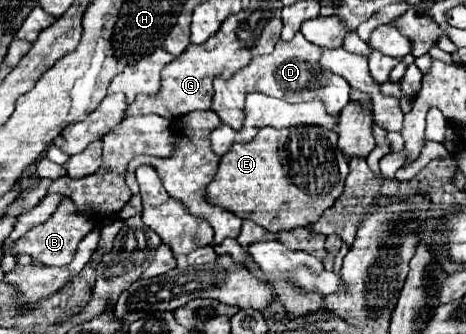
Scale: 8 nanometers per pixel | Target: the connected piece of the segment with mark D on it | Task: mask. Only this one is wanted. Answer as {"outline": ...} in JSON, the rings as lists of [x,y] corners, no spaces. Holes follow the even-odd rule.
{"outline":[[[297,32],[297,36],[293,36],[293,40],[289,40],[289,42],[279,40],[271,54],[263,54],[263,56],[253,58],[247,66],[237,70],[229,80],[221,80],[221,78],[213,80],[215,94],[213,94],[211,110],[217,112],[221,122],[229,124],[231,128],[241,128],[243,126],[245,94],[247,92],[263,92],[267,96],[283,98],[287,102],[309,100],[311,96],[317,94],[319,100],[323,100],[323,104],[327,104],[327,112],[339,114],[343,110],[343,106],[349,102],[351,86],[341,76],[335,76],[331,72],[323,72],[323,68],[319,68],[319,52],[321,52],[321,48],[307,42],[301,32]],[[315,64],[317,64],[317,74],[313,74]]]}

